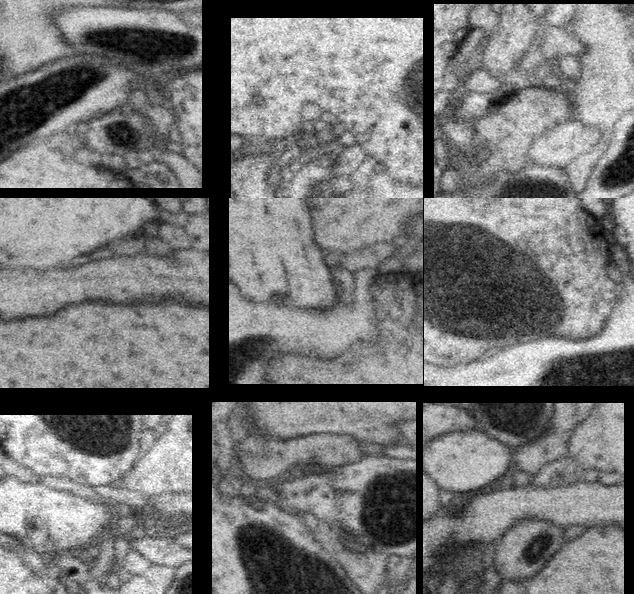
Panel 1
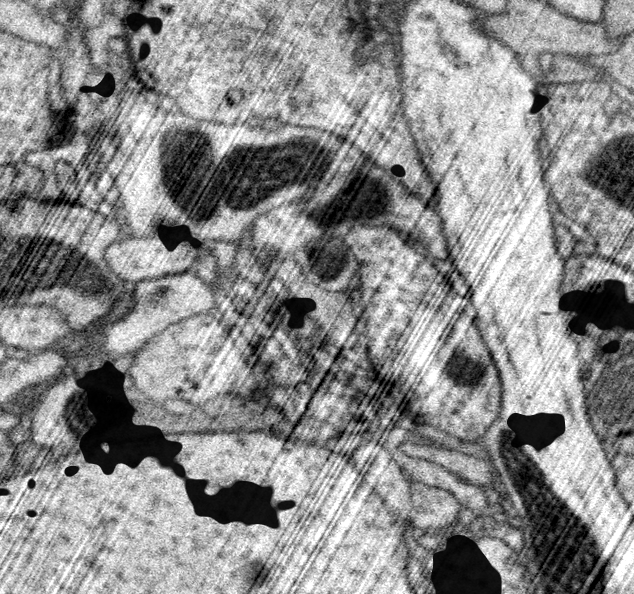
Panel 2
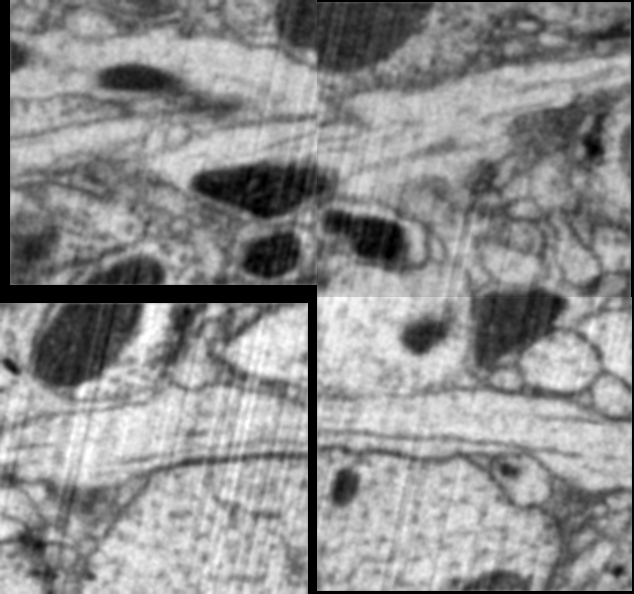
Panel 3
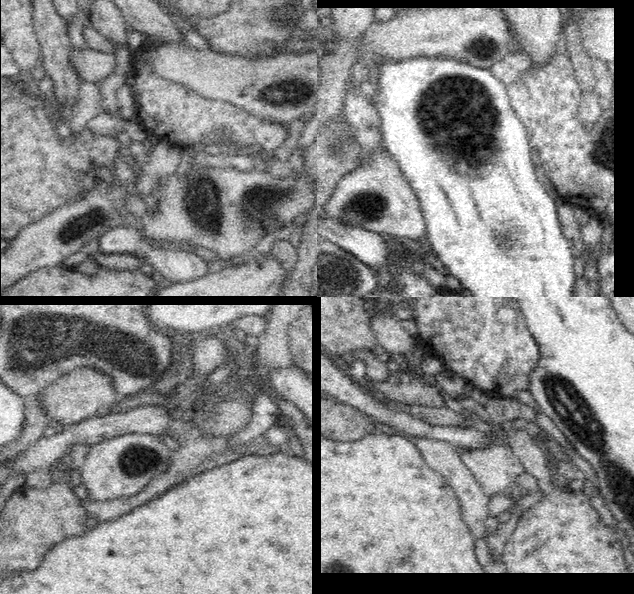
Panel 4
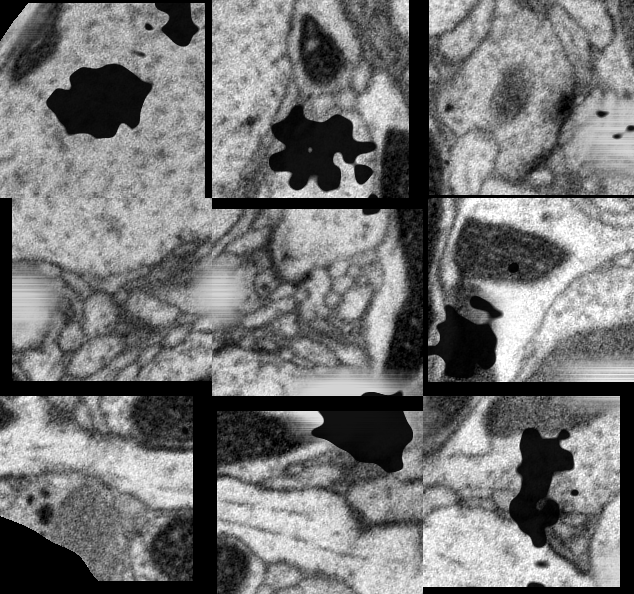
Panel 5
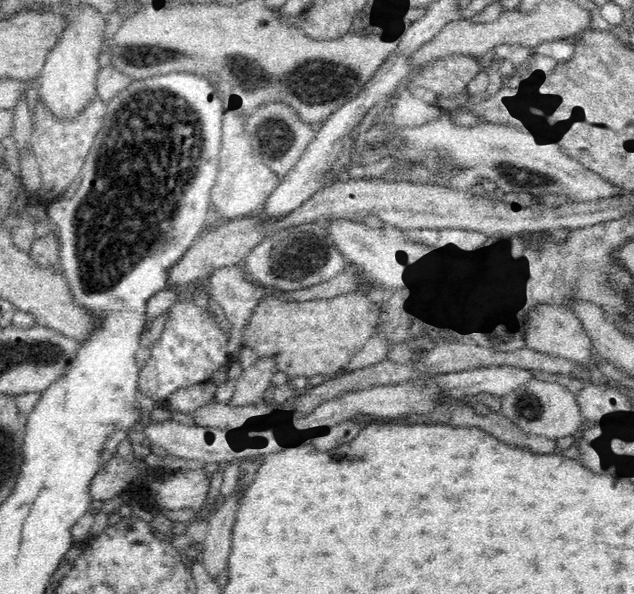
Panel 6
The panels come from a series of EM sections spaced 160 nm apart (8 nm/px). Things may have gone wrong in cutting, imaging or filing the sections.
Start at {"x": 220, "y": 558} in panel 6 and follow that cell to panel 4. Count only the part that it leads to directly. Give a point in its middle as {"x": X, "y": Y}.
{"x": 447, "y": 460}

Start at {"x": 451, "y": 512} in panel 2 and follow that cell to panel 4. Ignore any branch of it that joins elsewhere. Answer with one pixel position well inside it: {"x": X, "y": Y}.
{"x": 495, "y": 468}

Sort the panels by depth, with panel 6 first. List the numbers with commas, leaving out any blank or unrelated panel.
6, 4, 2, 5, 1, 3

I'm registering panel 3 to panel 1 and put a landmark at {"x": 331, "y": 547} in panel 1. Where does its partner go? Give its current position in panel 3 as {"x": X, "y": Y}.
{"x": 82, "y": 265}

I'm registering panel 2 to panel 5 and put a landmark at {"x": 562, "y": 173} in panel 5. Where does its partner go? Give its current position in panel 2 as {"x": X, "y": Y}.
{"x": 81, "y": 180}

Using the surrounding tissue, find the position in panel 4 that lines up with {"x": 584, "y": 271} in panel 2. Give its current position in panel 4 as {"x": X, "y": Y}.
{"x": 590, "y": 252}

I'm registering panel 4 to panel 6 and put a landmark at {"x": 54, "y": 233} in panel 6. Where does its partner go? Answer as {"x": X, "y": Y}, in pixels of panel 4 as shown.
{"x": 565, "y": 214}

